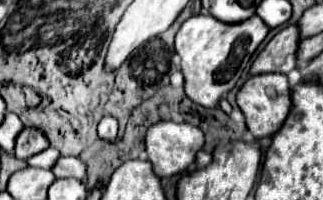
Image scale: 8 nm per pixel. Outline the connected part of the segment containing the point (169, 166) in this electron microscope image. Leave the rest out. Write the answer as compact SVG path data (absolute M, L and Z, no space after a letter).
M161 120L145 132L145 152L159 178L185 172L195 162L195 152L201 150L203 132L191 124Z

